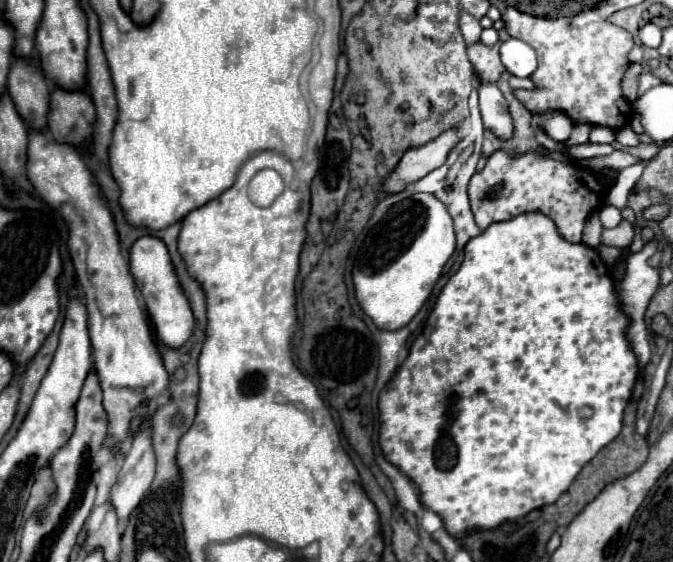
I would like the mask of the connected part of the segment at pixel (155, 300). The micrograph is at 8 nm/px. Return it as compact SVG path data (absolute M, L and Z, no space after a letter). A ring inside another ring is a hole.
M140 236L130 248L130 272L134 276L136 288L142 292L146 312L152 320L158 340L166 348L172 348L172 350L182 348L186 344L186 340L192 336L194 316L192 316L190 304L180 288L180 282L176 278L176 272L172 268L172 262L170 262L164 242L154 236Z

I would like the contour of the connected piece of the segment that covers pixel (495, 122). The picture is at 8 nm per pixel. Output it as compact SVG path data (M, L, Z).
M480 80L478 86L478 102L482 112L482 122L500 138L512 136L512 118L508 114L506 100L496 84Z

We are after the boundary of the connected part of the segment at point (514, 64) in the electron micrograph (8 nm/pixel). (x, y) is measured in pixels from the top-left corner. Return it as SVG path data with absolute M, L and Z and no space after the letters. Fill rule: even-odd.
M508 38L508 40L500 42L500 60L502 60L504 68L514 76L528 78L536 70L534 48L516 38Z

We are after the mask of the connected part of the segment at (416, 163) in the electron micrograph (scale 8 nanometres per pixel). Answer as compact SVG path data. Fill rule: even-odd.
M450 128L442 136L432 140L430 144L408 150L402 156L398 168L384 180L384 192L386 194L400 192L404 188L404 184L414 182L414 180L426 176L428 172L440 168L444 164L448 152L454 148L454 140L456 140L456 128Z

